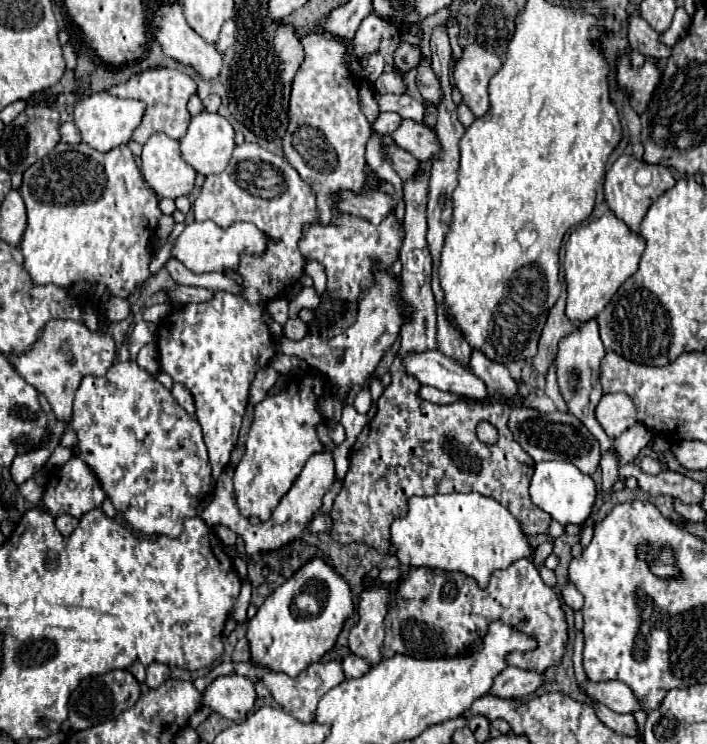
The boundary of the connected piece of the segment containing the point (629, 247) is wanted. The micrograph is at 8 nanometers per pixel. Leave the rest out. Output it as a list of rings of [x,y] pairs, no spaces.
[[[605,212],[601,218],[591,220],[571,232],[565,244],[565,282],[567,282],[567,308],[565,316],[571,322],[587,322],[595,318],[619,290],[619,286],[637,272],[645,242],[633,234],[625,222],[615,218],[613,212]]]

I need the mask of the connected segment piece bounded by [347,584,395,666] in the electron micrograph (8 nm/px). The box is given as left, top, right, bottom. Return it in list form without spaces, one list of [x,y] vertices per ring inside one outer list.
[[[381,584],[373,588],[365,588],[359,594],[359,622],[349,632],[349,650],[355,656],[365,658],[371,666],[381,660],[381,644],[385,636],[385,614],[389,610],[389,602],[393,600],[395,586]]]

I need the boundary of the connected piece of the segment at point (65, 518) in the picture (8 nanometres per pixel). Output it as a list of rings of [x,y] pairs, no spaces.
[[[61,514],[61,516],[55,518],[55,526],[57,526],[57,530],[59,530],[65,538],[77,528],[77,524],[79,524],[79,520],[73,518],[71,514]]]

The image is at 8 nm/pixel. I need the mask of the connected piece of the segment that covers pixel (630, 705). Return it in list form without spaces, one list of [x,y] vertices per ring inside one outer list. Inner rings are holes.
[[[587,680],[583,686],[585,694],[589,698],[599,700],[607,708],[611,708],[617,714],[635,714],[641,710],[641,702],[633,698],[633,690],[625,686],[623,682],[591,682]]]

